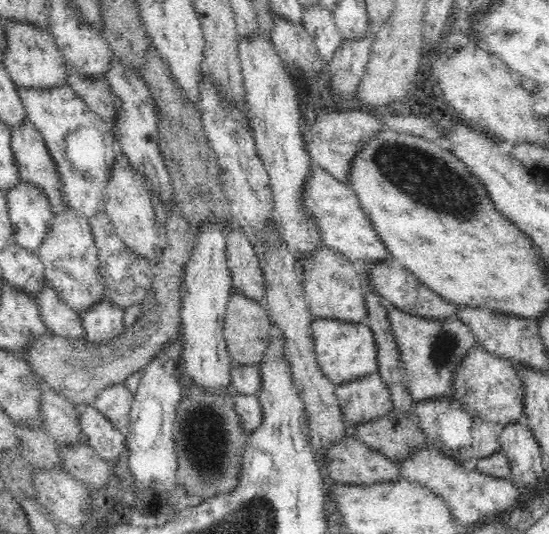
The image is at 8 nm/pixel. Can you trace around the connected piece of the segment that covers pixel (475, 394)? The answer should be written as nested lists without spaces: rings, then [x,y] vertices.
[[[476,346],[465,355],[457,371],[453,373],[452,397],[462,402],[462,407],[485,421],[492,422],[498,428],[509,423],[523,423],[528,427],[529,422],[523,412],[523,397],[525,386],[510,360],[500,358],[488,352],[482,346]]]

